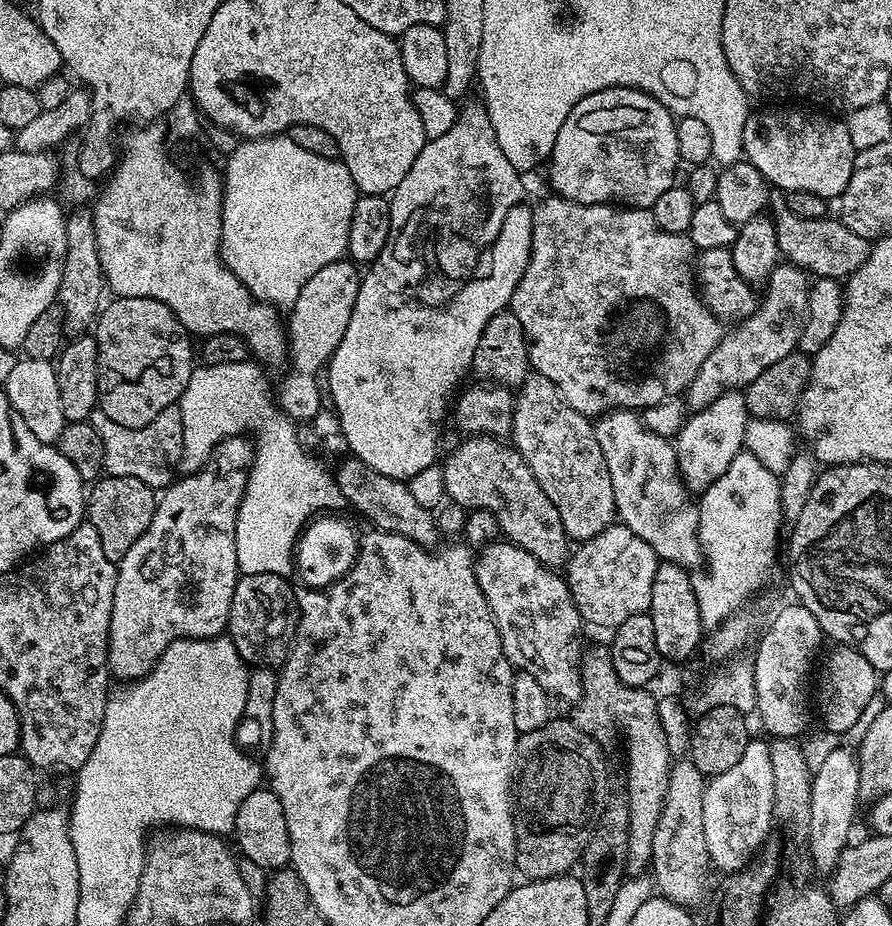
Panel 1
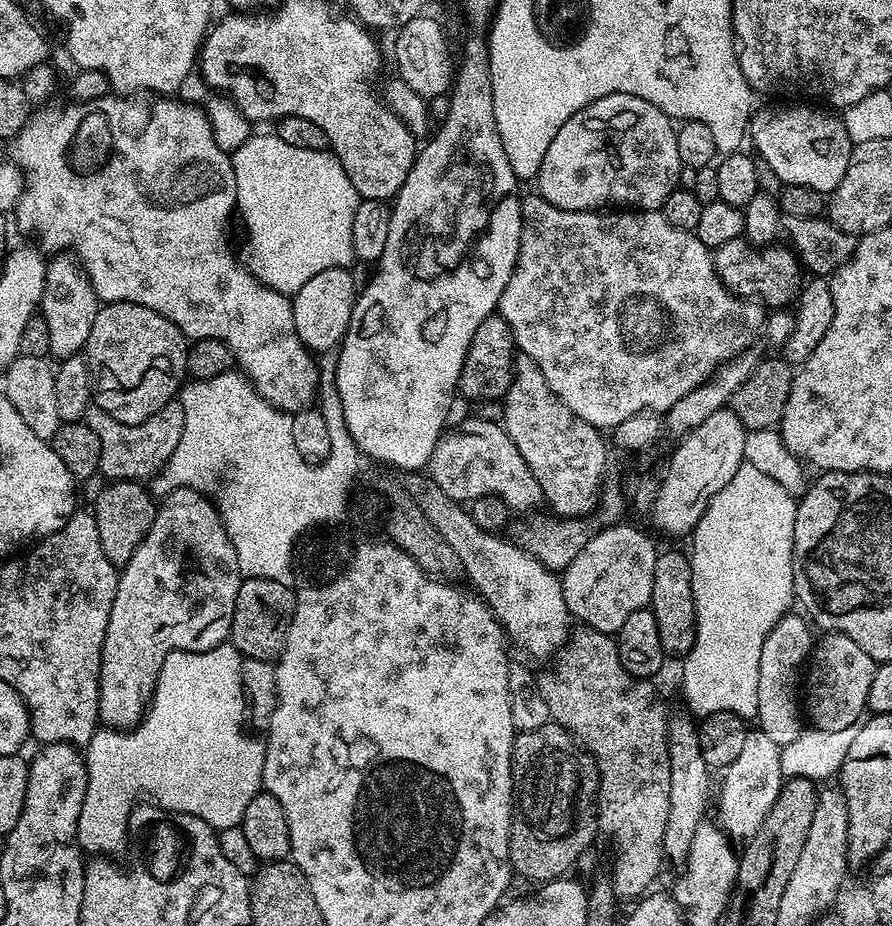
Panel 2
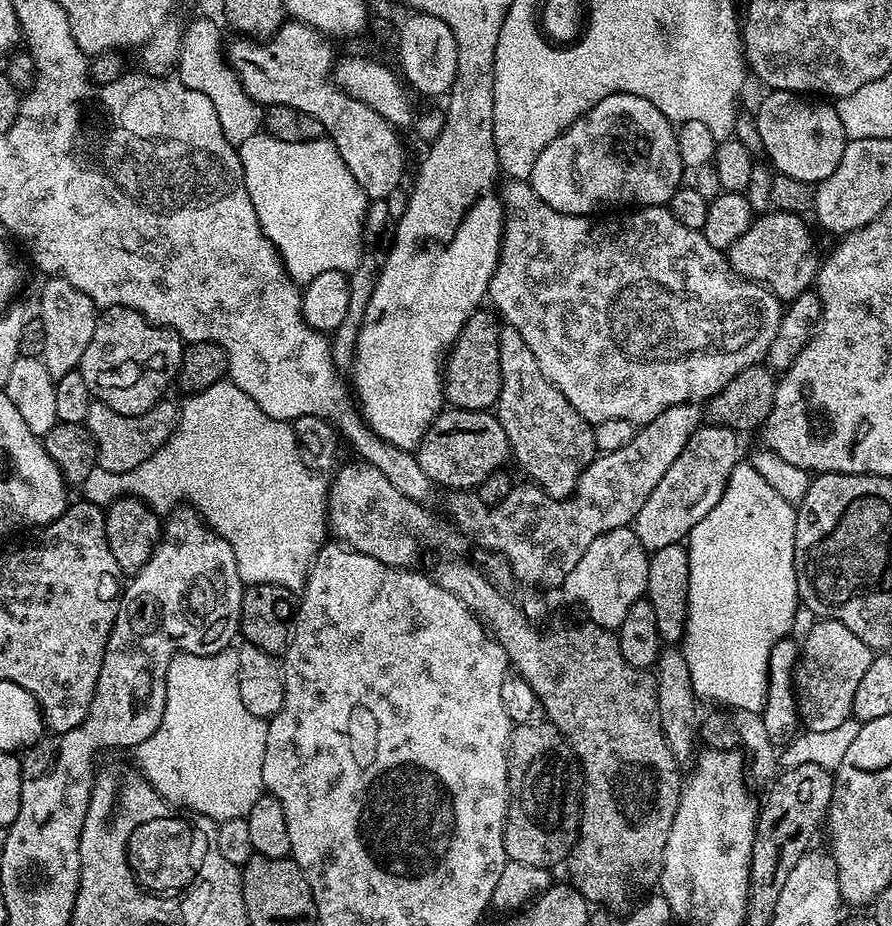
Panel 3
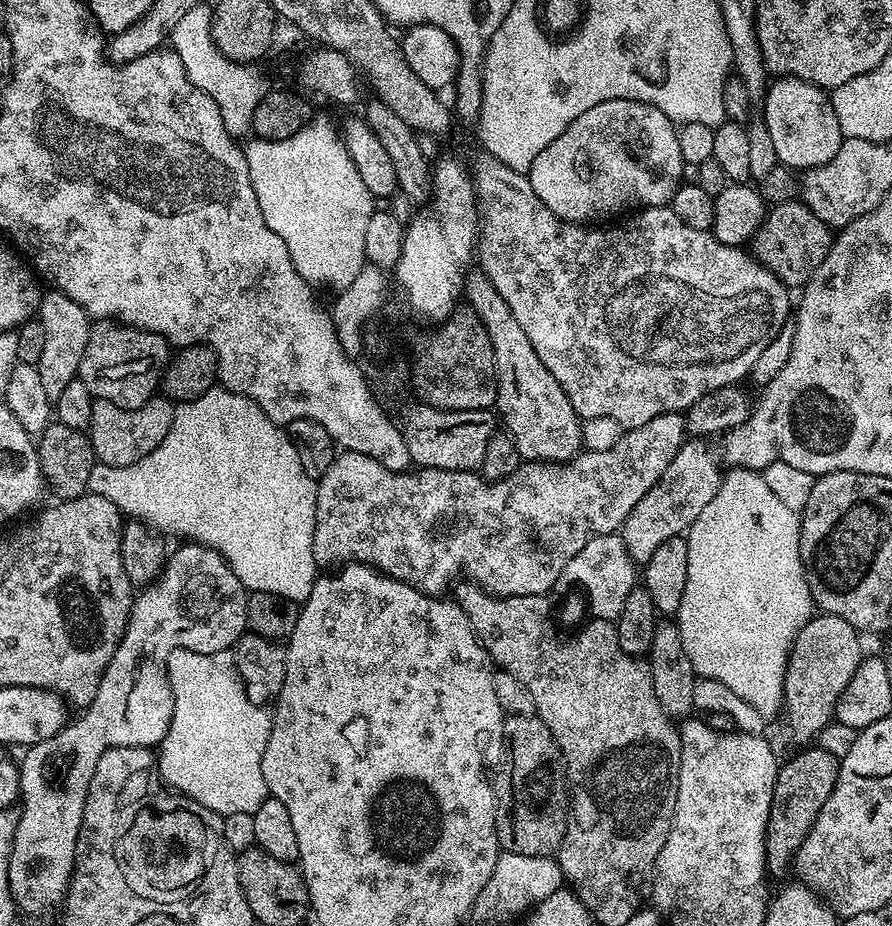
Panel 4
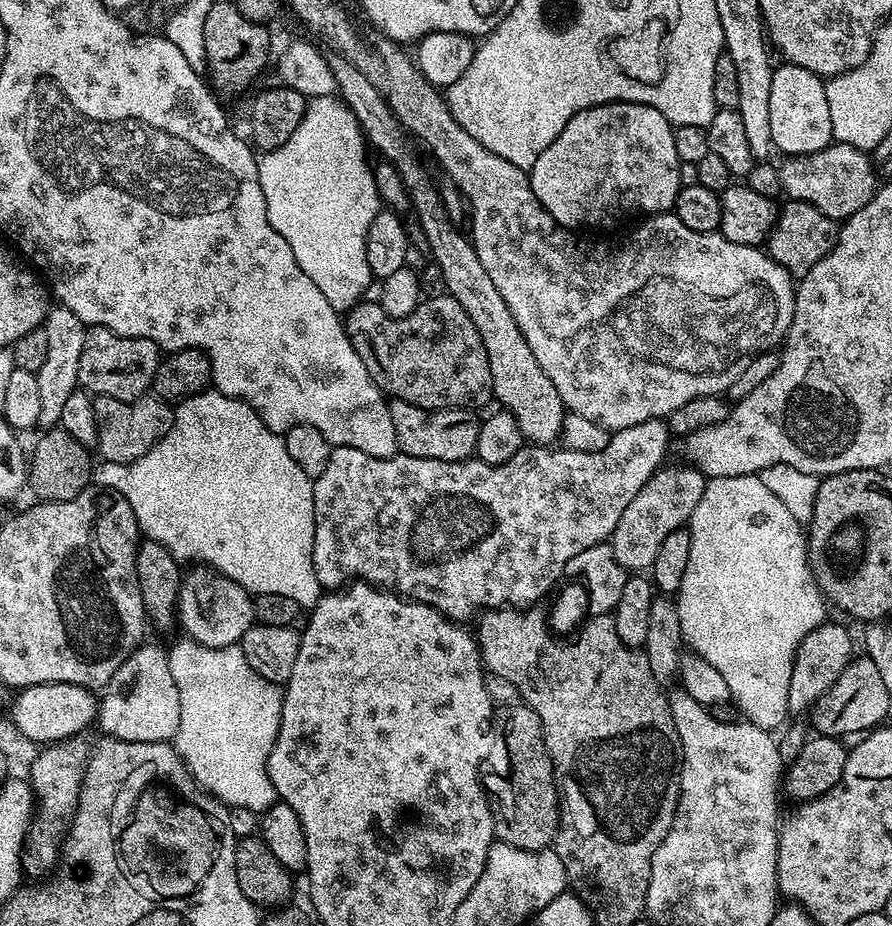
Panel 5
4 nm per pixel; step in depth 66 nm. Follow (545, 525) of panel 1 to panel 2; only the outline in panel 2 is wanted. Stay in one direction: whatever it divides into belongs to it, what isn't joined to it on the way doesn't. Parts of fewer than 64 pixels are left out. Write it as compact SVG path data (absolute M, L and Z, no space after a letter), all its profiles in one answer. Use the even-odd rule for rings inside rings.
M480 416L462 421L460 432L445 431L434 446L434 454L430 454L426 472L436 483L438 490L442 490L442 494L457 502L471 502L485 496L494 496L513 513L524 512L523 514L531 513L544 504L538 478L530 474L526 458L522 458L522 454L518 454L518 446L510 442L510 434L504 429L503 423L496 421L495 424Z

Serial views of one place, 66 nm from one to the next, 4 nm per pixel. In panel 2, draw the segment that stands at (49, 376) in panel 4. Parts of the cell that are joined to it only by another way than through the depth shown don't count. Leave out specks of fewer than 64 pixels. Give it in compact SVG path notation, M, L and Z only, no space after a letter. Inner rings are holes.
M52 258L44 279L44 293L40 299L39 311L50 326L50 353L57 361L79 356L87 349L94 318L102 306L96 299L96 292L87 274L75 258ZM68 259L68 260L64 260Z

